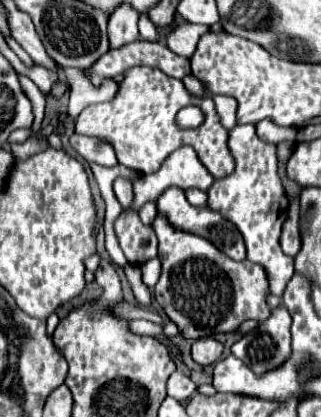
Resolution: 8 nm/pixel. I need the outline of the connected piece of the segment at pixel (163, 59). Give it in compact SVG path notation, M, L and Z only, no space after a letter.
M135 41L127 47L115 49L105 53L93 67L91 67L91 79L97 85L103 77L115 77L121 79L127 69L135 65L147 65L157 67L165 75L183 79L191 73L191 63L187 57L181 57L173 53L163 43L151 43L151 41Z

